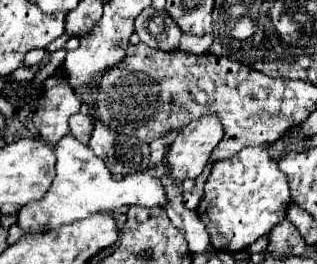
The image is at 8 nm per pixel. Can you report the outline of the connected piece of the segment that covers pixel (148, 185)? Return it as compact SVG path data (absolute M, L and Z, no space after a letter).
M66 134L56 146L54 154L58 158L56 162L56 178L52 182L50 192L44 196L44 200L38 200L34 204L28 204L18 214L18 224L24 232L38 232L46 228L60 228L62 224L70 224L74 220L82 220L96 212L114 212L116 208L128 204L136 206L158 206L166 208L168 194L158 178L154 178L148 172L130 174L122 180L114 180L106 164L90 152L90 148L82 142L78 142L72 134Z

